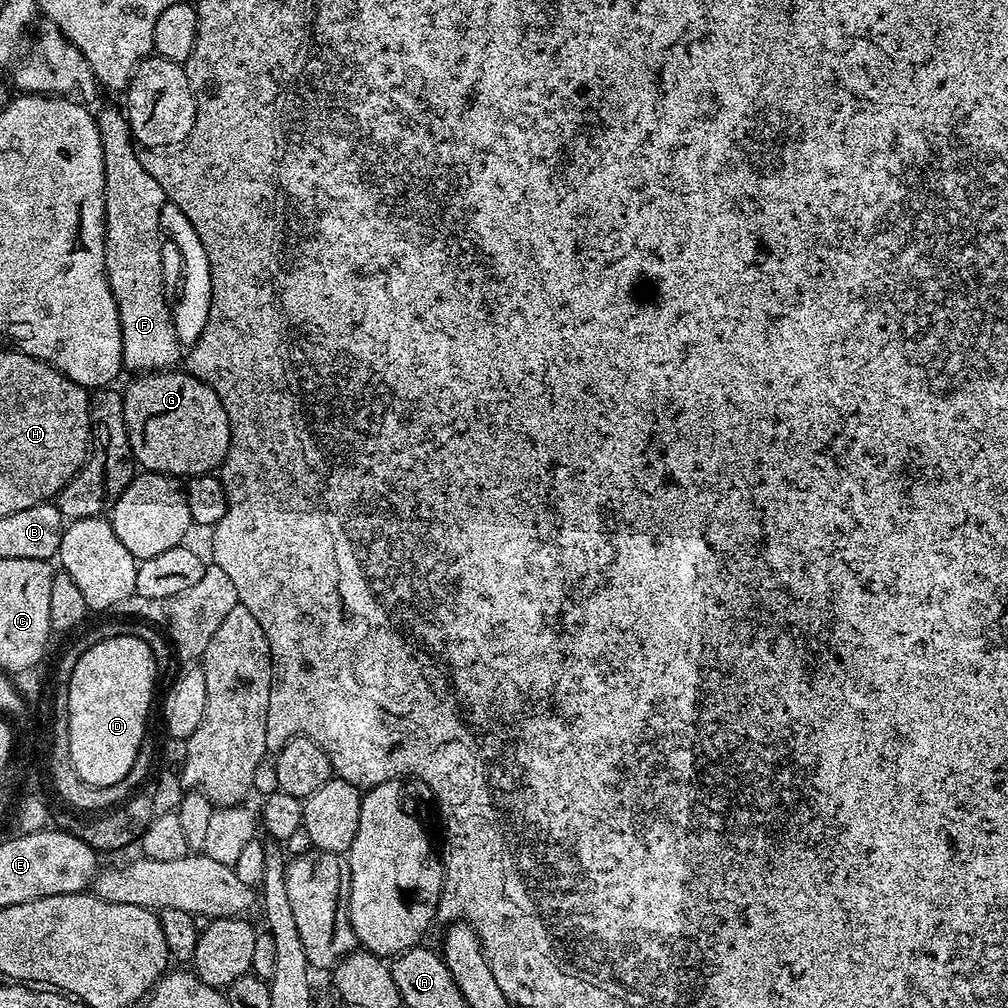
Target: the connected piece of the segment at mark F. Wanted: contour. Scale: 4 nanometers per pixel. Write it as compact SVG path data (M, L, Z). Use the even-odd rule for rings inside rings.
M104 108L98 112L96 116L96 125L100 131L102 138L102 162L104 163L104 257L106 258L106 274L108 275L108 285L114 294L114 302L118 306L118 318L122 326L122 358L124 359L124 368L132 371L132 374L143 374L145 372L163 372L172 370L177 367L176 364L182 360L182 345L176 340L175 326L172 321L172 307L170 296L164 292L163 276L162 276L162 235L160 233L159 215L162 206L166 201L162 186L158 186L158 182L154 182L154 178L150 178L150 174L146 174L146 166L142 166L140 161L140 152L138 145L132 138L132 127L128 125L127 115L123 111L120 112L116 108Z

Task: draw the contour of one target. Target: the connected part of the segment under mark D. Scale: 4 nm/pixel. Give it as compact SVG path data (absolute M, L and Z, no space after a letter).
M120 636L106 638L105 641L98 642L94 646L90 646L85 653L76 656L76 664L73 666L73 672L70 674L68 692L69 702L66 705L68 714L68 745L70 746L70 762L72 763L72 770L76 772L78 778L82 782L88 783L91 788L101 788L102 786L114 786L115 784L123 785L124 779L127 776L133 775L136 759L140 743L146 738L144 727L148 724L148 711L152 708L152 691L156 688L156 670L158 671L158 663L156 661L156 654L152 652L150 646L138 637Z

